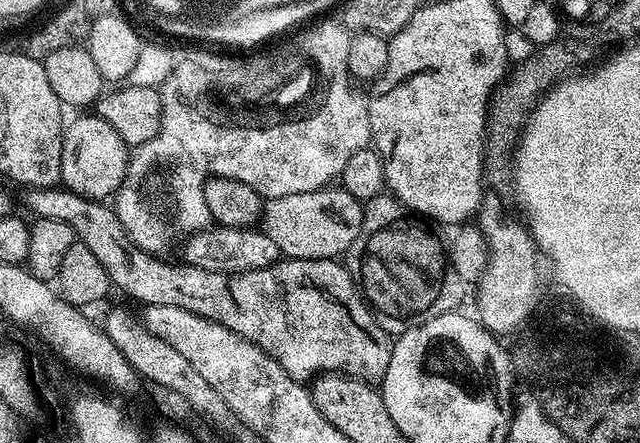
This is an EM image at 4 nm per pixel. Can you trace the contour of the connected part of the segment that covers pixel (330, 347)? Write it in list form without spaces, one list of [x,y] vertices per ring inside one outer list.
[[[63,187],[28,188],[26,193],[27,205],[35,212],[36,218],[48,217],[61,219],[61,223],[69,223],[69,227],[73,227],[75,232],[75,240],[85,243],[85,247],[89,247],[89,251],[93,251],[93,256],[101,262],[101,267],[105,267],[112,286],[116,290],[120,289],[125,296],[139,301],[140,306],[176,305],[198,317],[220,321],[231,333],[259,345],[261,351],[268,353],[294,381],[307,383],[316,375],[337,373],[344,377],[356,377],[359,381],[379,383],[382,382],[385,371],[389,371],[392,334],[386,333],[379,326],[355,286],[346,264],[338,260],[293,257],[244,273],[218,273],[182,263],[174,265],[171,261],[162,261],[162,256],[152,255],[134,245],[110,204],[90,201]]]

